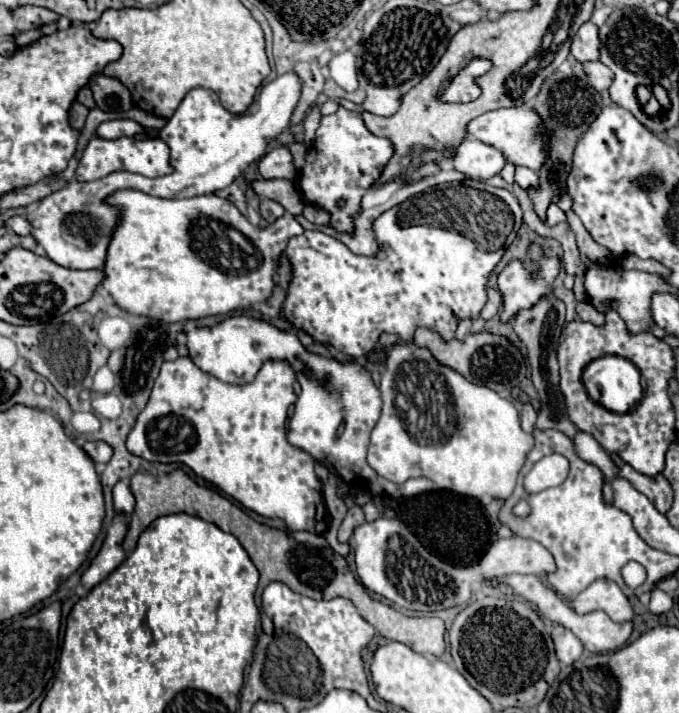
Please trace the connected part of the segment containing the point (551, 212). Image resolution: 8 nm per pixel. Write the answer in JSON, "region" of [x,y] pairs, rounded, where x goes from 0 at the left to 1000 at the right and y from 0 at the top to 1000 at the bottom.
{"region":[[[810,288],[807,290],[807,299],[804,299],[804,316],[813,318],[813,316],[822,316],[828,310],[834,310],[834,302],[825,296],[822,288]]]}

